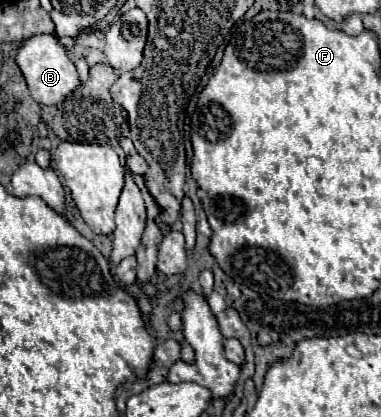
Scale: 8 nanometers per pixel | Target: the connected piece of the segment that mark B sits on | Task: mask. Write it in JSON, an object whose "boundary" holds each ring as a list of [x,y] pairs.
{"boundary":[[[34,35],[30,39],[26,39],[18,53],[16,53],[16,63],[28,83],[30,95],[34,97],[34,101],[38,101],[40,105],[56,105],[62,103],[66,99],[66,95],[70,91],[74,91],[78,87],[78,73],[74,63],[68,59],[68,53],[64,49],[64,45],[58,41],[56,35]]]}

